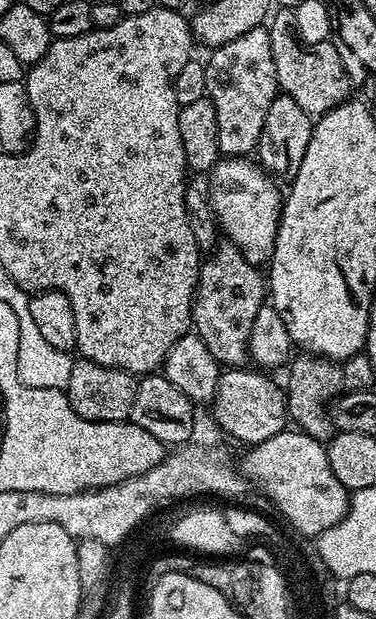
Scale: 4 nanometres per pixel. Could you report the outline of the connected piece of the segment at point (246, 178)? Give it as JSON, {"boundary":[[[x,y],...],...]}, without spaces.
{"boundary":[[[223,157],[214,169],[209,171],[208,197],[214,209],[215,219],[221,233],[226,234],[253,266],[261,267],[269,263],[274,255],[274,245],[278,235],[278,221],[282,219],[283,191],[278,191],[279,183],[262,169],[257,161],[249,157]]]}

